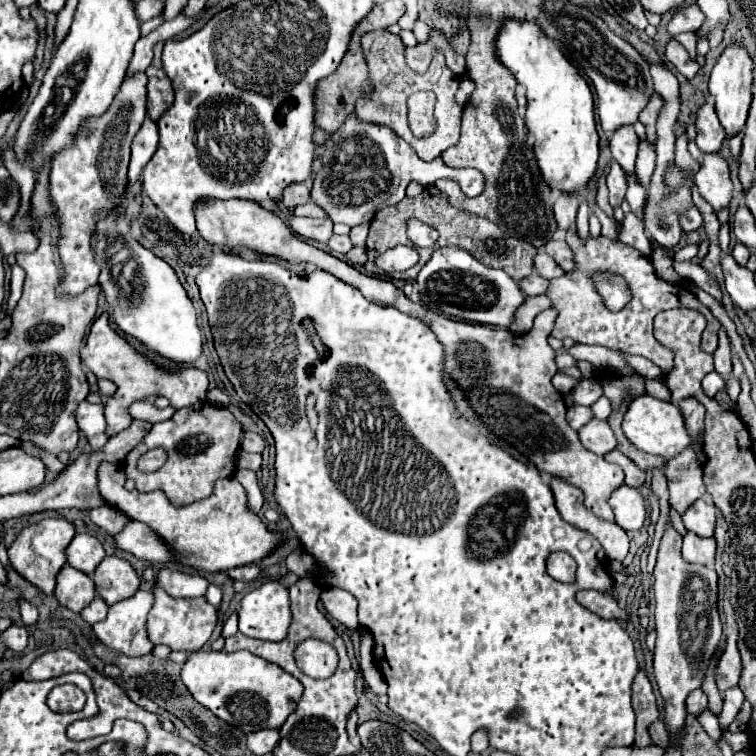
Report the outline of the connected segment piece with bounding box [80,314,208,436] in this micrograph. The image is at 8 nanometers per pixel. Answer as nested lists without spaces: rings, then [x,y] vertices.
[[[102,314],[92,324],[88,340],[82,346],[82,350],[80,350],[80,356],[82,356],[82,364],[88,370],[92,370],[96,374],[96,378],[112,380],[118,386],[116,394],[106,404],[106,422],[108,422],[106,434],[108,436],[114,436],[120,430],[128,428],[132,418],[128,416],[126,408],[134,400],[146,398],[150,394],[156,394],[156,396],[166,396],[174,408],[184,408],[184,406],[192,406],[192,404],[204,400],[206,392],[208,392],[208,378],[206,378],[206,374],[202,370],[182,368],[178,372],[166,372],[166,370],[156,368],[152,362],[146,362],[144,356],[140,356],[122,336],[118,336],[114,328],[110,328],[108,314]]]

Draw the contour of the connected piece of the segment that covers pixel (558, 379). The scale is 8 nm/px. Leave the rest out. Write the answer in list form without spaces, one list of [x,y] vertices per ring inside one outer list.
[[[556,374],[554,378],[552,378],[552,384],[554,384],[554,388],[558,390],[558,392],[562,392],[562,394],[566,394],[566,392],[570,392],[576,384],[578,384],[580,380],[578,378],[572,378],[572,376],[566,376],[566,374]]]

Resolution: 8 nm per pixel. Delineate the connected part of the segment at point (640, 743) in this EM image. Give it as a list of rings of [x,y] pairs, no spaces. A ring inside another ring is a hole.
[[[640,670],[632,684],[632,708],[636,714],[636,732],[634,745],[640,748],[650,744],[648,726],[658,720],[660,712],[656,708],[656,696],[652,692],[652,684],[646,678],[646,672]]]

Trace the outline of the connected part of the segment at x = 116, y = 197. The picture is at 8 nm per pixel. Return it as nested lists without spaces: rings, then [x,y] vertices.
[[[146,74],[126,76],[116,100],[96,120],[82,128],[76,144],[52,162],[48,196],[54,206],[54,220],[60,228],[58,254],[62,264],[62,278],[56,286],[58,296],[80,296],[88,286],[98,284],[100,266],[92,250],[92,236],[98,220],[106,220],[124,200],[128,188],[130,144],[146,116]]]

